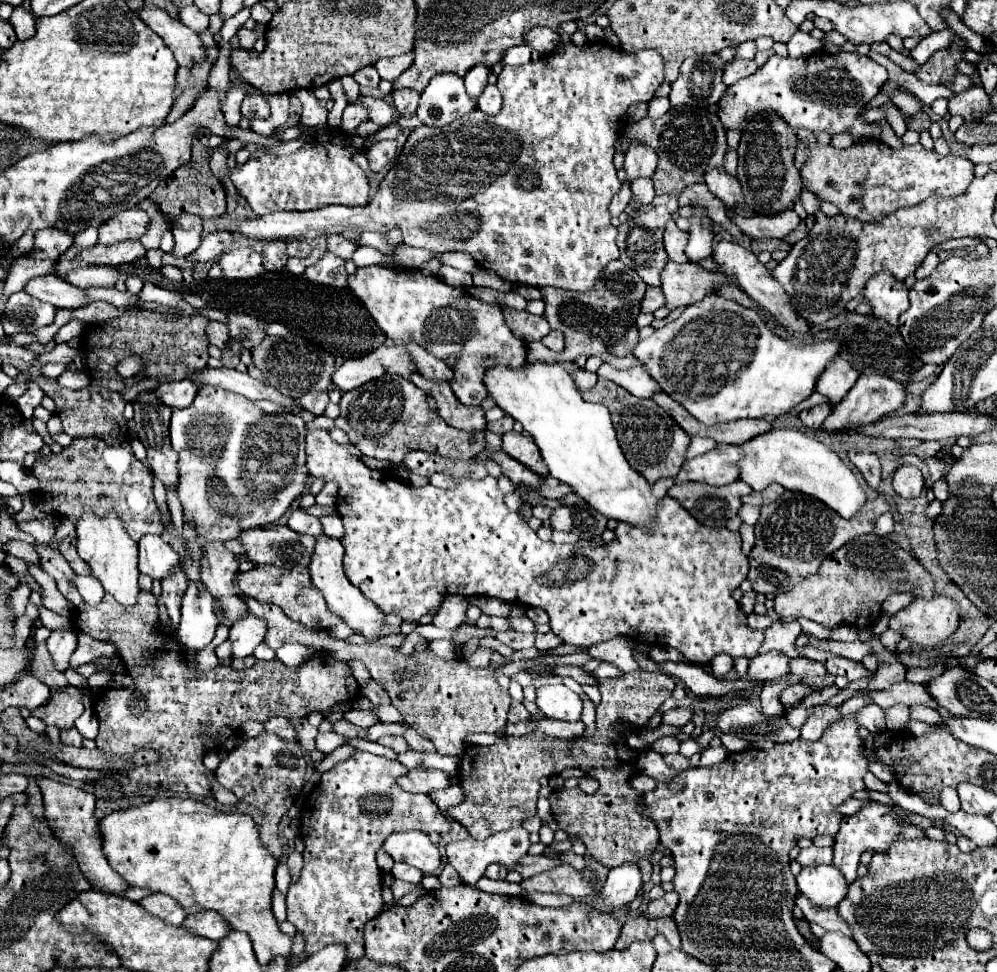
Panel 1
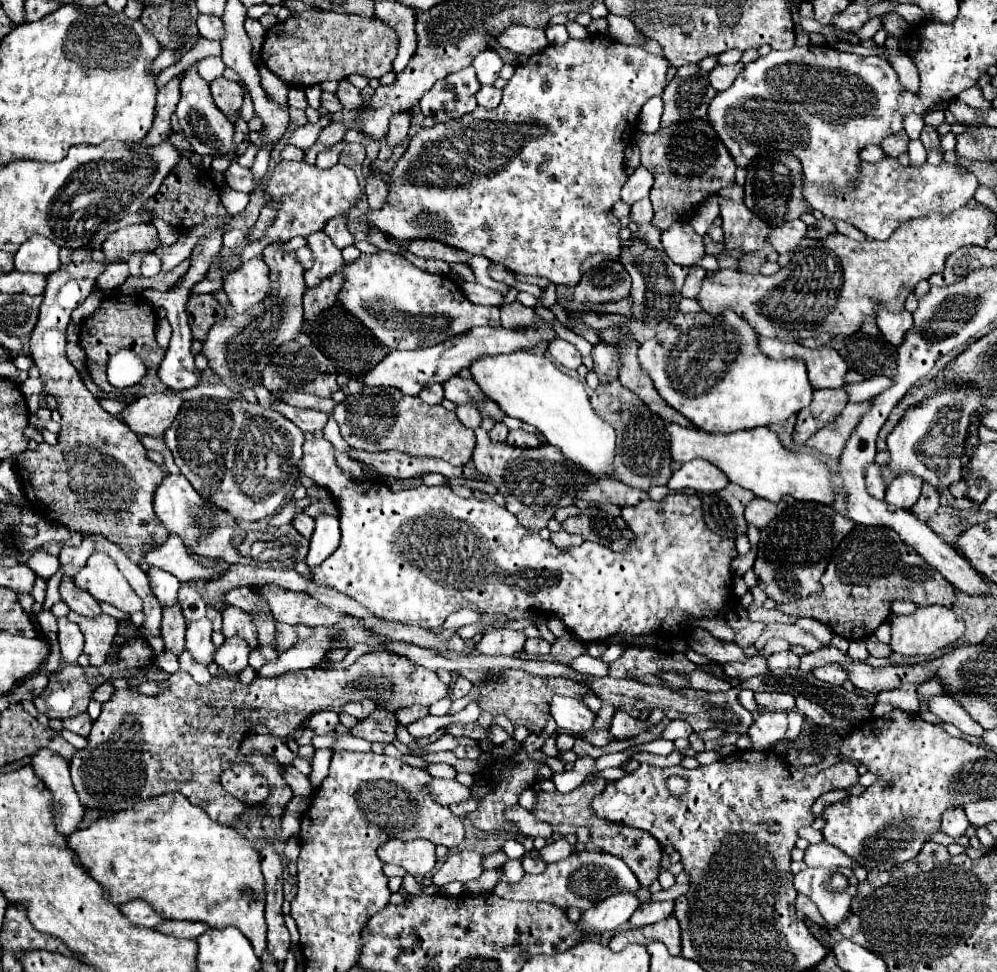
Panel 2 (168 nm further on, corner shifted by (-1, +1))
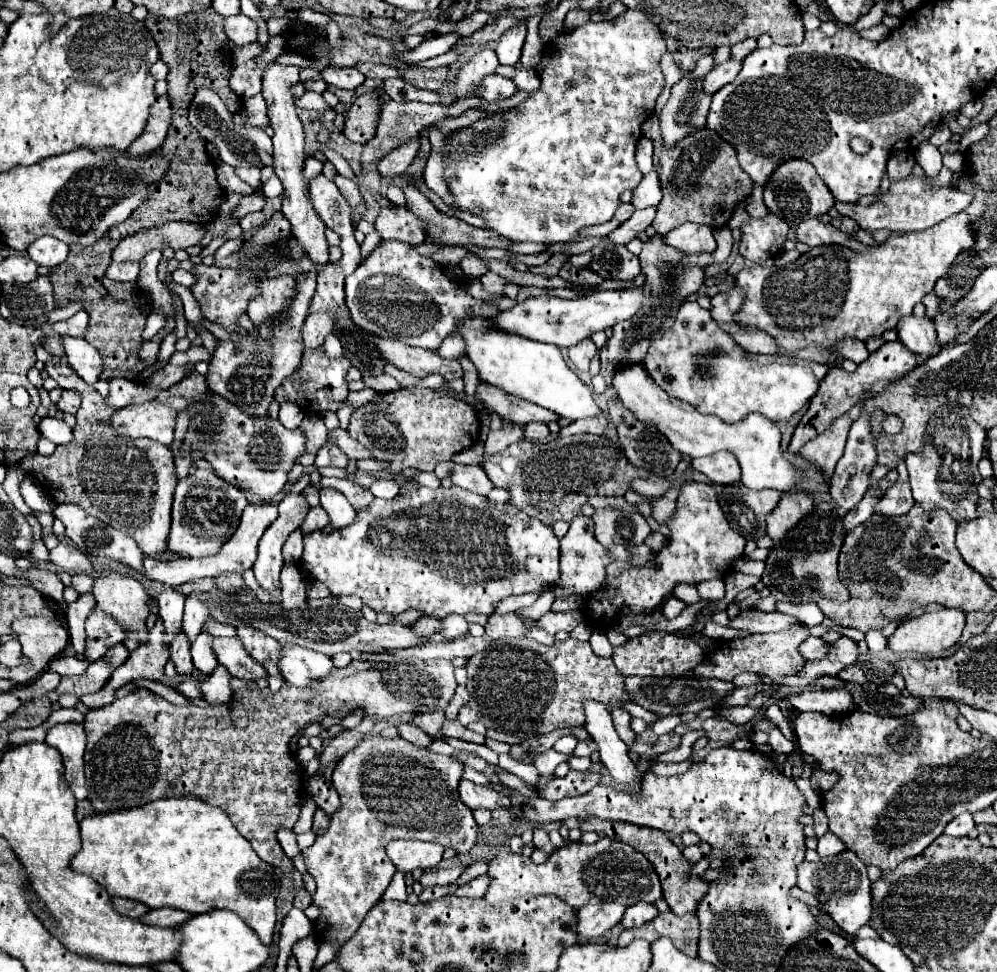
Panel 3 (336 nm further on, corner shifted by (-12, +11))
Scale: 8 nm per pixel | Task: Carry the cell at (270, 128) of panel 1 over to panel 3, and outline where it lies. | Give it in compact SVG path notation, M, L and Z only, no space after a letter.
M272 176L264 186L262 186L262 194L266 198L278 198L282 196L282 182L278 180L278 176Z

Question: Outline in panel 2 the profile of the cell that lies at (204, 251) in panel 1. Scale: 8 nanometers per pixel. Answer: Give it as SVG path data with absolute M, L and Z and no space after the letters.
M231 228L231 230L227 230L227 232L223 234L223 246L225 246L227 250L235 250L237 246L243 244L243 240L245 240L245 232L241 232L241 230L237 230L237 228Z

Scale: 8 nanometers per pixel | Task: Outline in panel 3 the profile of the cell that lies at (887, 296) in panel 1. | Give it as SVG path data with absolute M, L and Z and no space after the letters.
M906 316L898 322L896 326L898 330L898 338L900 342L916 352L916 354L934 354L938 350L938 342L936 342L936 330L934 330L934 322L928 318L916 318L916 316Z

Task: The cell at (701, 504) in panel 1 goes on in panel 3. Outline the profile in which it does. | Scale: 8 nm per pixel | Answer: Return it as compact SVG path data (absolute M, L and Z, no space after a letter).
M742 482L724 486L720 492L720 506L728 524L746 540L758 540L766 534L766 516L780 502L778 490L752 492Z

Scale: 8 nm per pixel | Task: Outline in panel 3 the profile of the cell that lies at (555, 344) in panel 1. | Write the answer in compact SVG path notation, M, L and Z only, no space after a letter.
M590 338L582 340L580 344L576 344L576 346L572 346L572 348L568 350L570 360L572 360L574 366L576 366L578 370L582 370L582 372L588 372L588 364L590 364L590 360L596 356L596 352L598 352L598 348L596 348L596 344L594 344Z

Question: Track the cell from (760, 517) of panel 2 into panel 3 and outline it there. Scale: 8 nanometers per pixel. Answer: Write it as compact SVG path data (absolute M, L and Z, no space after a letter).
M792 492L782 494L780 504L772 510L772 516L768 516L766 534L780 542L786 538L786 534L812 510L812 496L808 492Z

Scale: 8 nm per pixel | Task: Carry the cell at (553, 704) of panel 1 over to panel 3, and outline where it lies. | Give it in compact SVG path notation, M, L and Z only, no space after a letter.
M584 702L586 710L586 732L592 736L592 740L600 748L600 760L612 780L624 788L624 790L634 790L632 786L640 786L642 774L638 772L636 764L628 758L628 746L620 740L618 732L614 730L612 716L602 704L596 702Z

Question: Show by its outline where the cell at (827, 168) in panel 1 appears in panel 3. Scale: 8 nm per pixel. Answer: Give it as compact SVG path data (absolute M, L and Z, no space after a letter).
M908 176L906 180L892 182L890 190L886 194L878 194L876 202L872 206L836 202L834 208L840 214L850 216L852 220L856 220L860 224L860 228L866 230L866 232L880 230L880 228L888 228L888 230L894 230L894 232L896 230L914 232L936 226L938 222L946 220L948 216L962 212L970 202L972 202L972 194L962 194L954 186L946 186L946 188L940 188L940 190L928 190L926 188L926 176L924 178Z

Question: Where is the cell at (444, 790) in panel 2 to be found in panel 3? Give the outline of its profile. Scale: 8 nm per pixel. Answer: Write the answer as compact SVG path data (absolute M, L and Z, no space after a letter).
M468 780L460 782L460 798L464 800L464 804L468 804L470 810L478 810L478 808L486 808L486 810L496 810L500 806L508 808L508 798L492 788L484 788L484 786L476 786Z

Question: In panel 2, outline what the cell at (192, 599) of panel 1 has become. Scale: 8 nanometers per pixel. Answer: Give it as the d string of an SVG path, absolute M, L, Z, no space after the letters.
M201 618L187 624L187 650L201 664L211 664L215 656L215 646L211 642L211 620Z

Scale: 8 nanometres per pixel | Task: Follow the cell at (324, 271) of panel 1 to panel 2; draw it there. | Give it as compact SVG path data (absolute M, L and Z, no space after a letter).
M343 268L335 274L331 274L329 278L323 278L317 286L307 288L305 296L303 296L303 308L305 308L305 318L307 320L315 320L325 308L333 306L333 302L337 300L337 292L343 286Z

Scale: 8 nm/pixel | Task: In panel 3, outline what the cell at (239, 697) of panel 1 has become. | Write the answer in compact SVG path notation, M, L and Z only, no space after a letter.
M386 652L364 654L362 660L354 660L348 668L334 668L324 680L320 680L320 684L316 684L316 688L302 690L292 684L284 684L275 694L275 702L272 702L270 690L268 698L260 698L260 692L256 690L240 690L228 704L208 708L176 706L148 690L138 690L114 700L112 704L90 710L84 720L84 730L88 736L88 748L84 754L88 800L98 812L114 812L138 808L168 796L192 794L198 800L228 812L236 830L246 836L256 854L274 868L280 868L284 874L290 874L294 864L288 856L284 856L276 832L280 828L290 830L300 816L302 772L298 760L288 748L292 736L300 734L312 722L322 722L326 716L346 716L356 708L368 712L368 716L440 712L446 710L454 696L456 680L450 660L392 664L392 660L384 660L384 656Z

